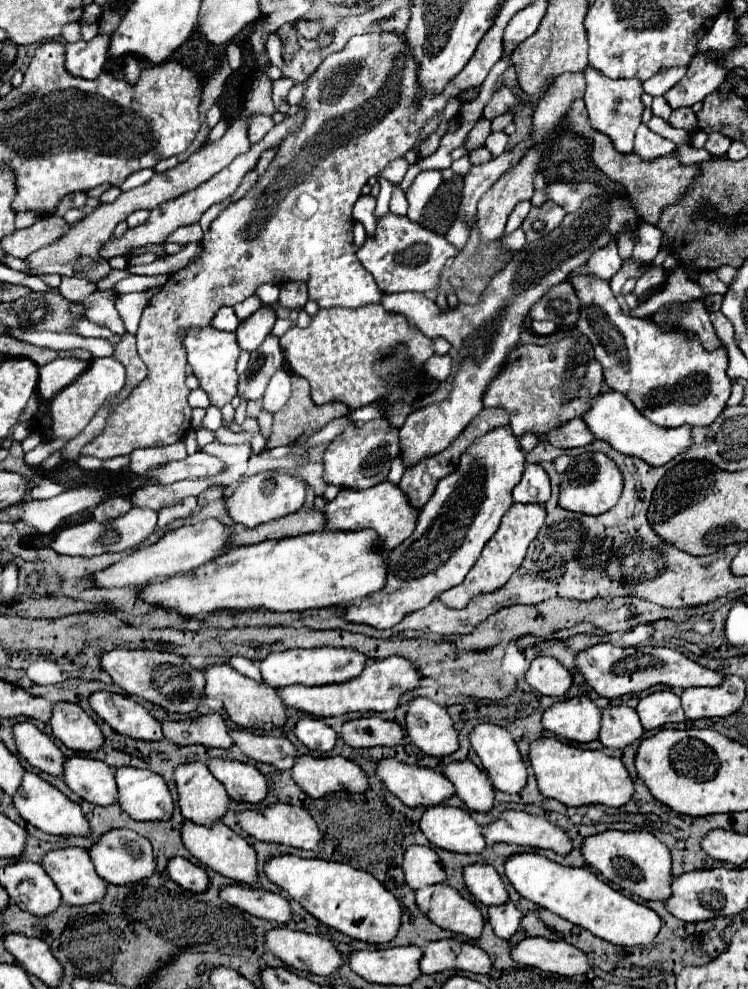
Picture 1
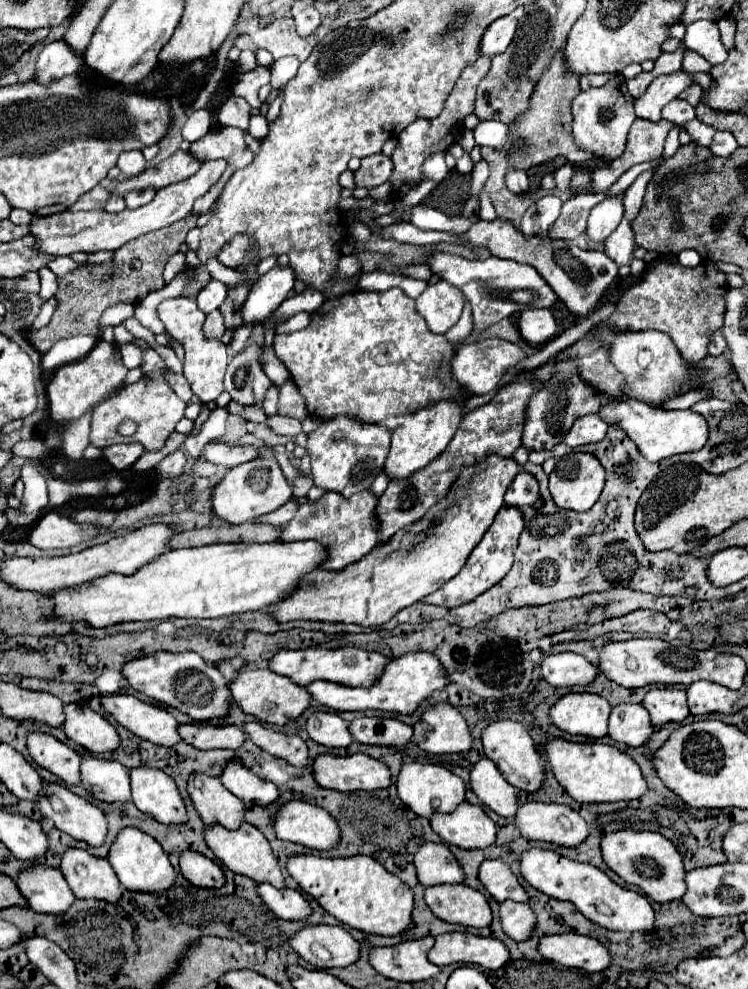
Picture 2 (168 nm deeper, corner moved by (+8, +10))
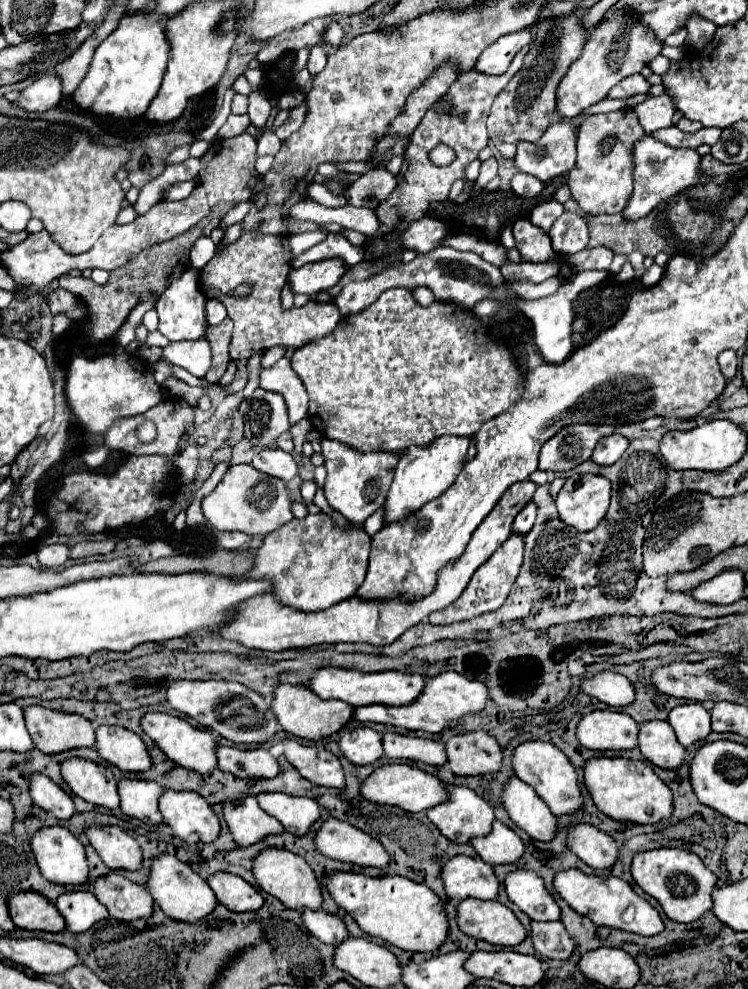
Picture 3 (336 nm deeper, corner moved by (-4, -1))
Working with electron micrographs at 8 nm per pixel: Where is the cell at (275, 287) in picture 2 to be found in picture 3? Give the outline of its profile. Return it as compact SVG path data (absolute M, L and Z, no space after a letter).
M325 258L313 264L305 264L297 270L291 270L289 280L295 294L317 294L321 290L329 290L335 286L345 274L343 258Z

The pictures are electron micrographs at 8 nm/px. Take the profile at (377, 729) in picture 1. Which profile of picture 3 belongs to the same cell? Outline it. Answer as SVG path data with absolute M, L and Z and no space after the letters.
M385 732L383 748L385 748L385 756L389 758L425 762L433 766L447 764L445 744L435 742L431 738L417 738L417 736L403 736L397 732Z

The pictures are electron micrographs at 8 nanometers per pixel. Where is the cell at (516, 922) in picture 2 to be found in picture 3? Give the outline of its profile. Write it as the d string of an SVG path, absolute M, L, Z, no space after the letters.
M559 920L557 922L531 922L531 940L539 954L553 960L571 958L577 946Z

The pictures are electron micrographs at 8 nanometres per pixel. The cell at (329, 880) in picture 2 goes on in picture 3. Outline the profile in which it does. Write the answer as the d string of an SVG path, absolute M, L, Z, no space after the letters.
M335 872L327 880L327 890L367 934L397 948L409 952L435 952L449 936L447 912L441 898L431 888L403 876L369 878L355 872Z

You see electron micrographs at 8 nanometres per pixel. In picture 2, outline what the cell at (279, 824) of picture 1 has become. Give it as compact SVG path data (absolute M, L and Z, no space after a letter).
M287 801L273 817L277 839L305 845L309 849L331 849L339 841L337 821L321 807L307 801Z

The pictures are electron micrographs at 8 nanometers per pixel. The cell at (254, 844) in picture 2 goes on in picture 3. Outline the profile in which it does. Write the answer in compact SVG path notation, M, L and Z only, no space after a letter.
M265 848L255 860L253 860L253 874L259 884L259 888L277 900L281 900L287 908L303 912L303 910L321 910L323 894L321 894L321 884L311 870L311 866L301 858L295 856L287 850L277 850L277 848Z

